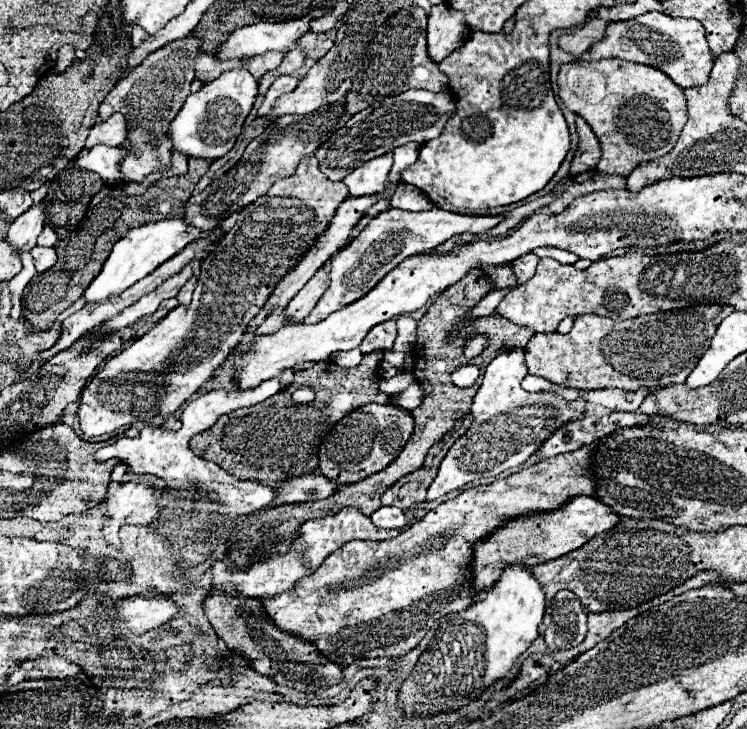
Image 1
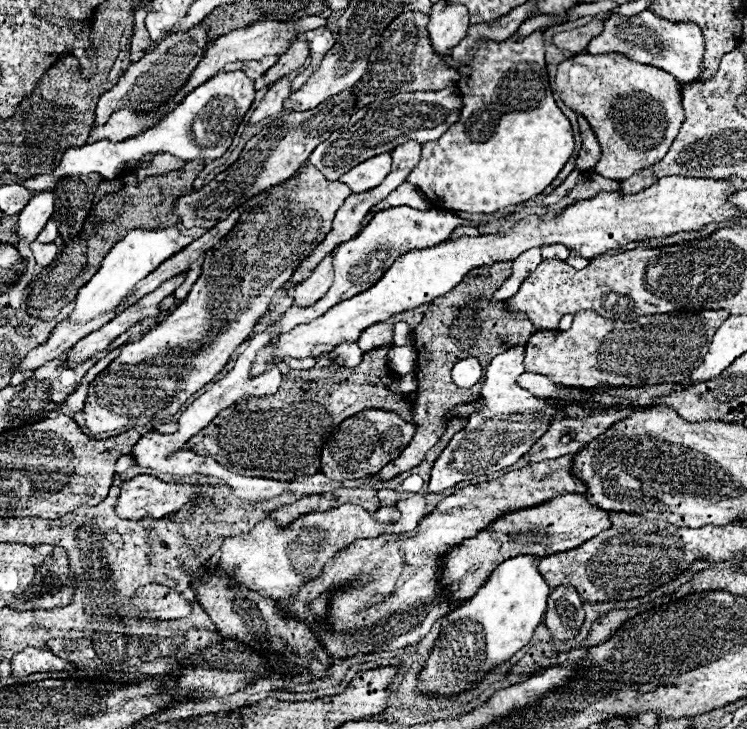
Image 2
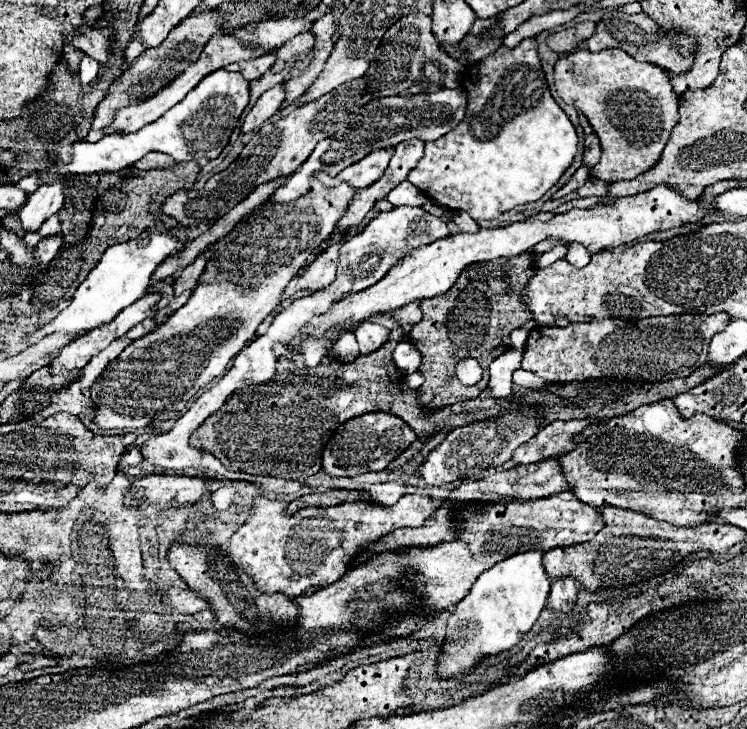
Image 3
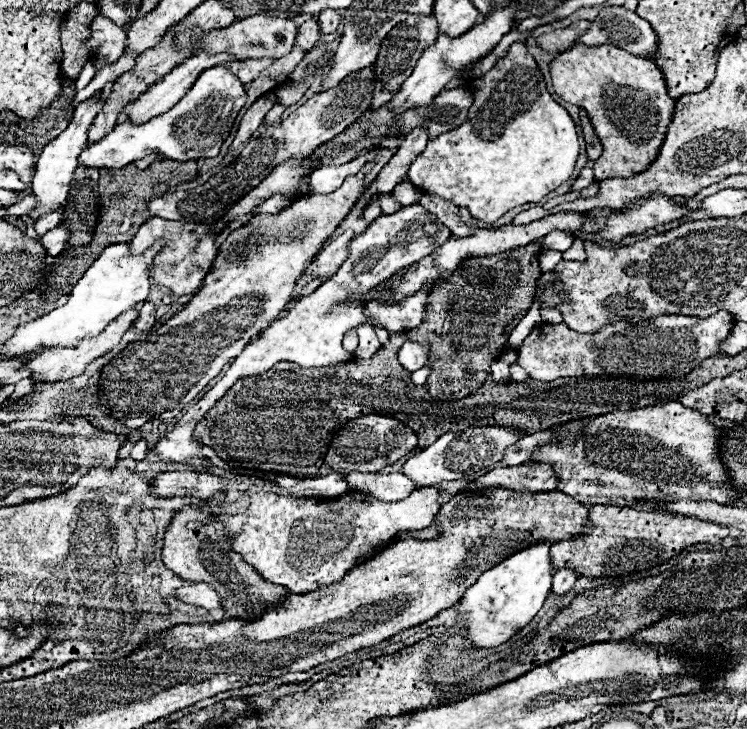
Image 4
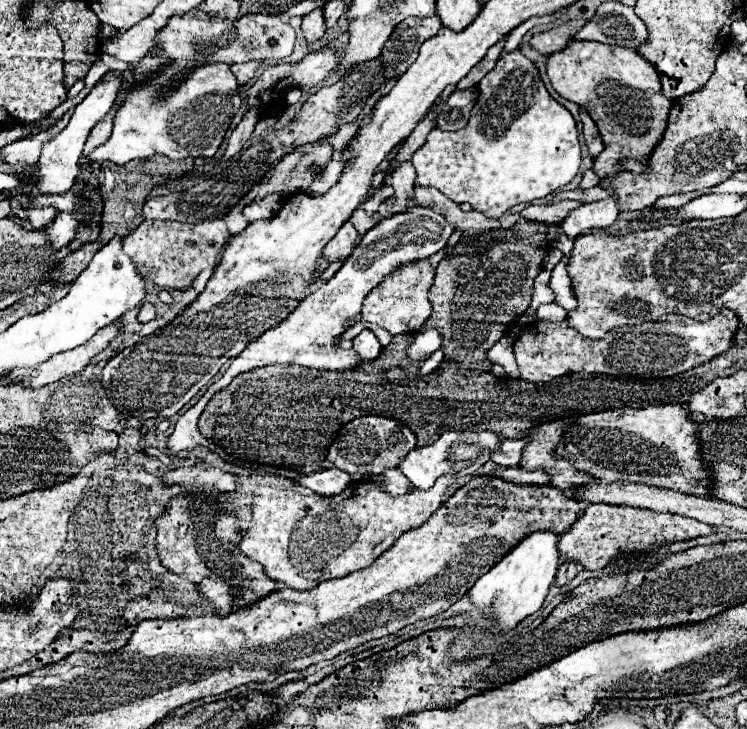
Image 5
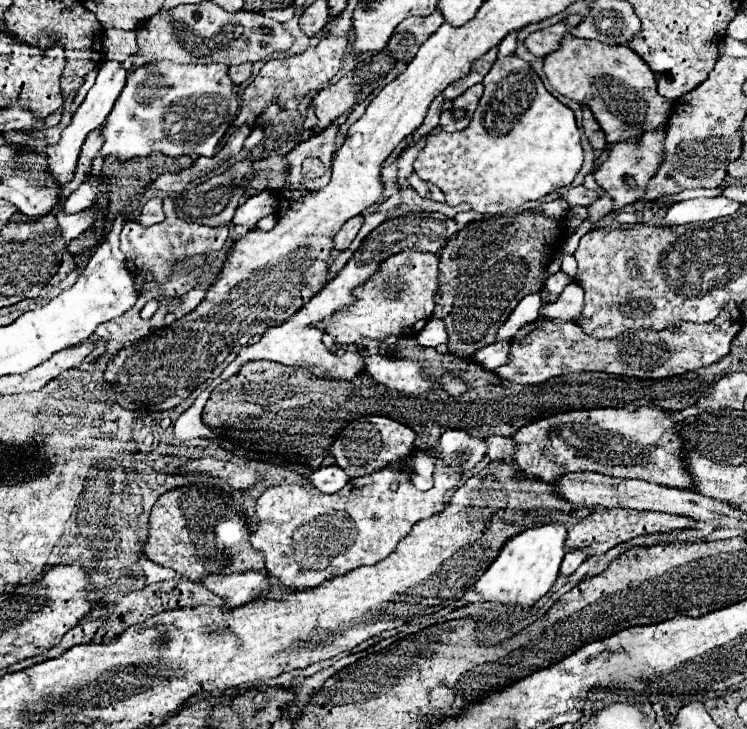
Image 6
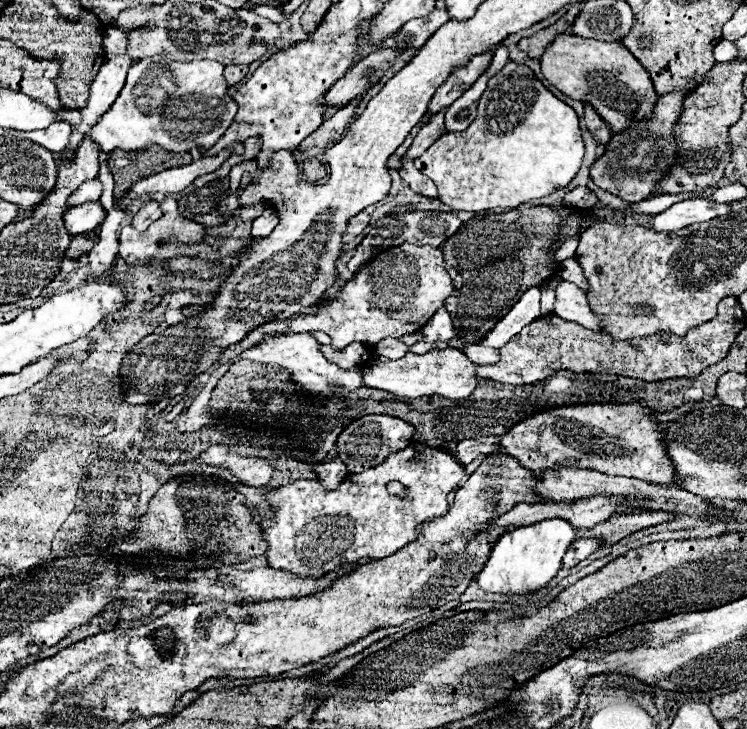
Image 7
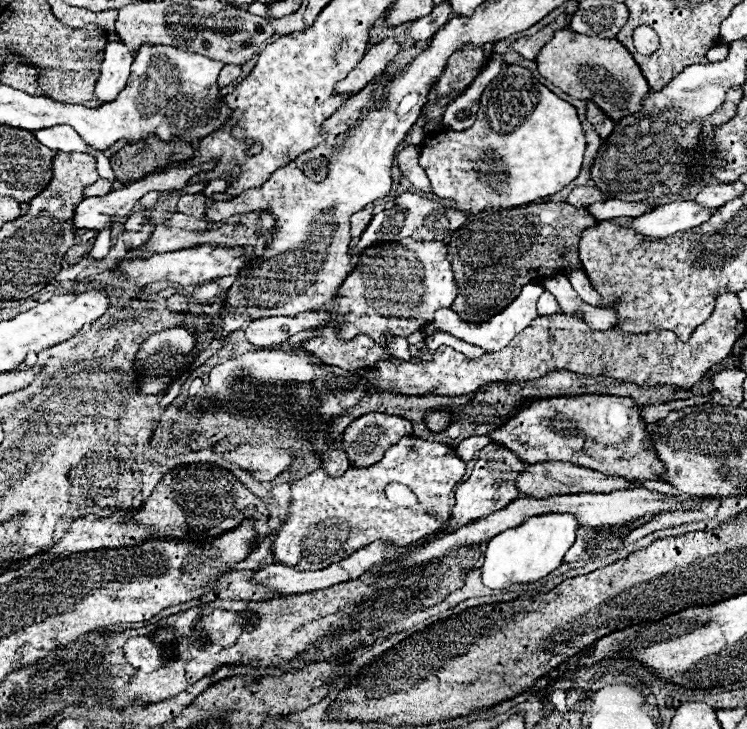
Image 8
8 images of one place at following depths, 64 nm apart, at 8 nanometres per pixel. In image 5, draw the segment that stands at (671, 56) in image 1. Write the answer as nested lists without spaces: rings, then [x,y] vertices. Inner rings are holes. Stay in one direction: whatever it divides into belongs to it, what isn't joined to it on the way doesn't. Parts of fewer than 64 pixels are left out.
[[[602,2],[596,14],[588,20],[588,24],[576,32],[574,40],[602,40],[602,44],[622,44],[622,48],[638,50],[648,38],[646,24],[634,14],[634,8],[624,6],[622,2]]]

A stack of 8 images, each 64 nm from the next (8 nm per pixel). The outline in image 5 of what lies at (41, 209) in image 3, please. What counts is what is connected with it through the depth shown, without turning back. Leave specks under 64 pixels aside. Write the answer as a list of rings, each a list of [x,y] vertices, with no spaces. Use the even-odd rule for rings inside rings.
[[[110,76],[106,78],[102,84],[98,84],[74,110],[68,126],[54,138],[50,140],[48,144],[42,146],[42,154],[40,154],[40,160],[38,160],[38,174],[36,174],[36,192],[42,194],[42,196],[56,196],[56,194],[66,194],[72,184],[74,184],[74,178],[78,174],[78,162],[82,158],[82,150],[84,150],[84,144],[86,144],[86,138],[88,138],[88,132],[92,130],[92,126],[96,126],[102,116],[110,110],[110,106],[114,104],[116,100],[116,94],[118,94],[118,88],[122,84],[122,76]]]

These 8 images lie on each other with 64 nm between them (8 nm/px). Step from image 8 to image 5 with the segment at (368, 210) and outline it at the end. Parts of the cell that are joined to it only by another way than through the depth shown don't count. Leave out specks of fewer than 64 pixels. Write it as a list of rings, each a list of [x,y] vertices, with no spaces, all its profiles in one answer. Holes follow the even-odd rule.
[[[346,222],[338,234],[330,240],[330,244],[326,244],[324,252],[322,252],[322,258],[326,260],[326,264],[332,264],[332,262],[338,262],[338,260],[346,260],[354,248],[358,240],[358,232],[354,230],[354,226],[350,222]]]

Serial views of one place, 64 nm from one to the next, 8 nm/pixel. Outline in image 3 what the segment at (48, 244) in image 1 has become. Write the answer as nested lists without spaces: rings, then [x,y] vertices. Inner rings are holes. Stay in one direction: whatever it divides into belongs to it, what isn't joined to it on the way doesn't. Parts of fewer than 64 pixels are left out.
[[[50,216],[50,218],[40,226],[38,234],[40,234],[42,238],[46,238],[46,236],[58,236],[58,234],[60,234],[60,220],[58,220],[58,216]]]

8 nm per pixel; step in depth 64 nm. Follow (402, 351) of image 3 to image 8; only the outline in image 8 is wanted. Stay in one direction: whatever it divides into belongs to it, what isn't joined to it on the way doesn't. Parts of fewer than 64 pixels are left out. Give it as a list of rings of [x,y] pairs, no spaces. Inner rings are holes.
[[[526,284],[520,292],[520,296],[508,306],[504,308],[502,312],[494,314],[488,322],[480,322],[480,324],[472,324],[472,322],[464,322],[460,320],[460,316],[456,312],[452,312],[450,308],[442,308],[434,314],[434,320],[432,320],[432,326],[436,332],[446,332],[454,338],[460,338],[464,342],[470,342],[470,344],[476,344],[484,350],[490,350],[490,352],[496,352],[496,350],[502,350],[518,332],[522,332],[522,328],[526,328],[526,324],[530,324],[532,318],[538,316],[538,310],[536,310],[536,302],[540,298],[540,294],[544,292],[544,288],[540,284]]]

